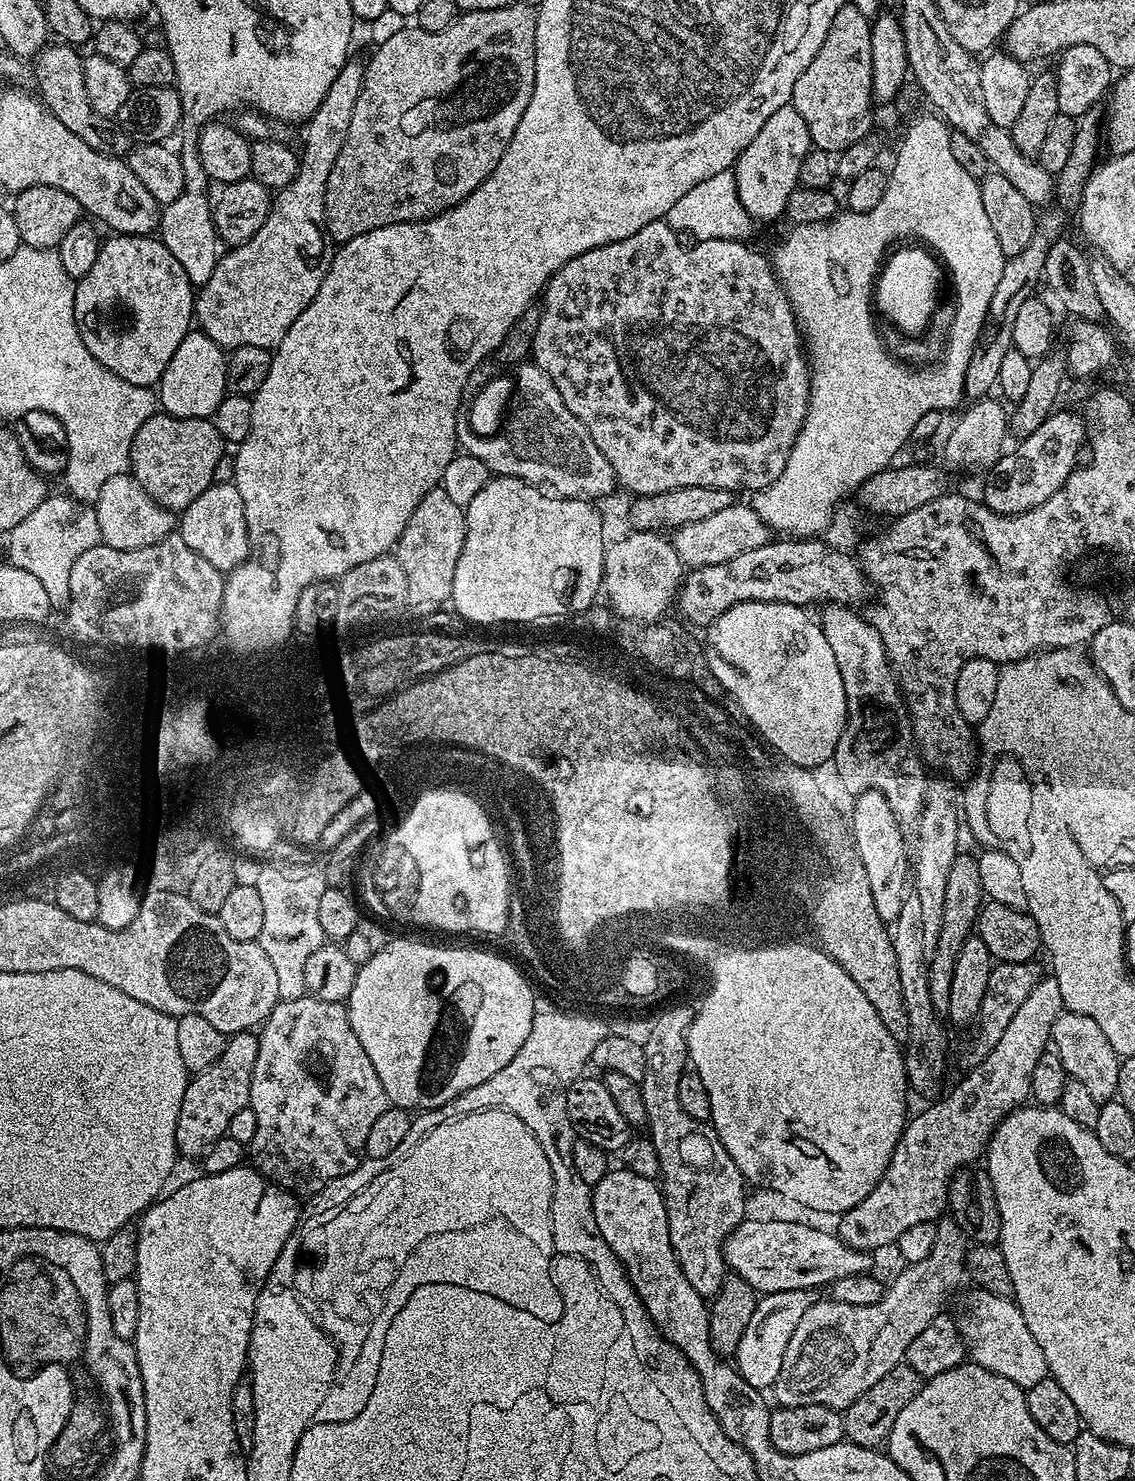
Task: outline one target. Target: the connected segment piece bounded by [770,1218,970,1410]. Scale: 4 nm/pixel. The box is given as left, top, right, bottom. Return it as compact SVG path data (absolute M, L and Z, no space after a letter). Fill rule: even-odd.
M940 1218L935 1222L934 1246L922 1262L908 1264L896 1276L892 1285L883 1289L878 1303L874 1306L846 1306L846 1302L837 1302L831 1298L822 1298L806 1310L802 1320L790 1337L786 1354L782 1357L782 1368L776 1383L771 1387L771 1395L776 1395L775 1403L781 1408L790 1406L830 1406L837 1410L849 1408L878 1378L883 1378L894 1366L902 1363L906 1350L926 1326L936 1316L941 1315L944 1298L951 1288L965 1279L964 1263L968 1257L970 1241L956 1221L951 1218Z

